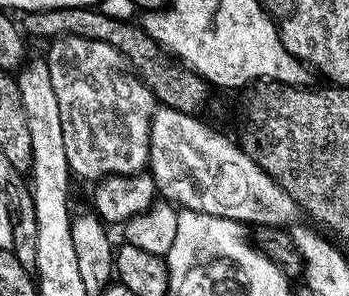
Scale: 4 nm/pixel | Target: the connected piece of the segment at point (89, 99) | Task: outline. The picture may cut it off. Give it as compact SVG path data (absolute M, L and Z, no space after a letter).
M60 36L50 41L48 48L51 49L45 53L45 59L49 66L49 78L53 82L53 91L57 93L57 107L61 109L61 130L65 133L65 158L69 162L72 173L78 179L80 176L83 180L98 182L105 176L134 176L135 173L144 171L148 167L147 159L151 149L151 119L155 113L157 101L150 88L135 75L131 65L127 62L127 57L121 55L117 50L113 50L113 46L109 46L105 42L86 40L76 36Z

